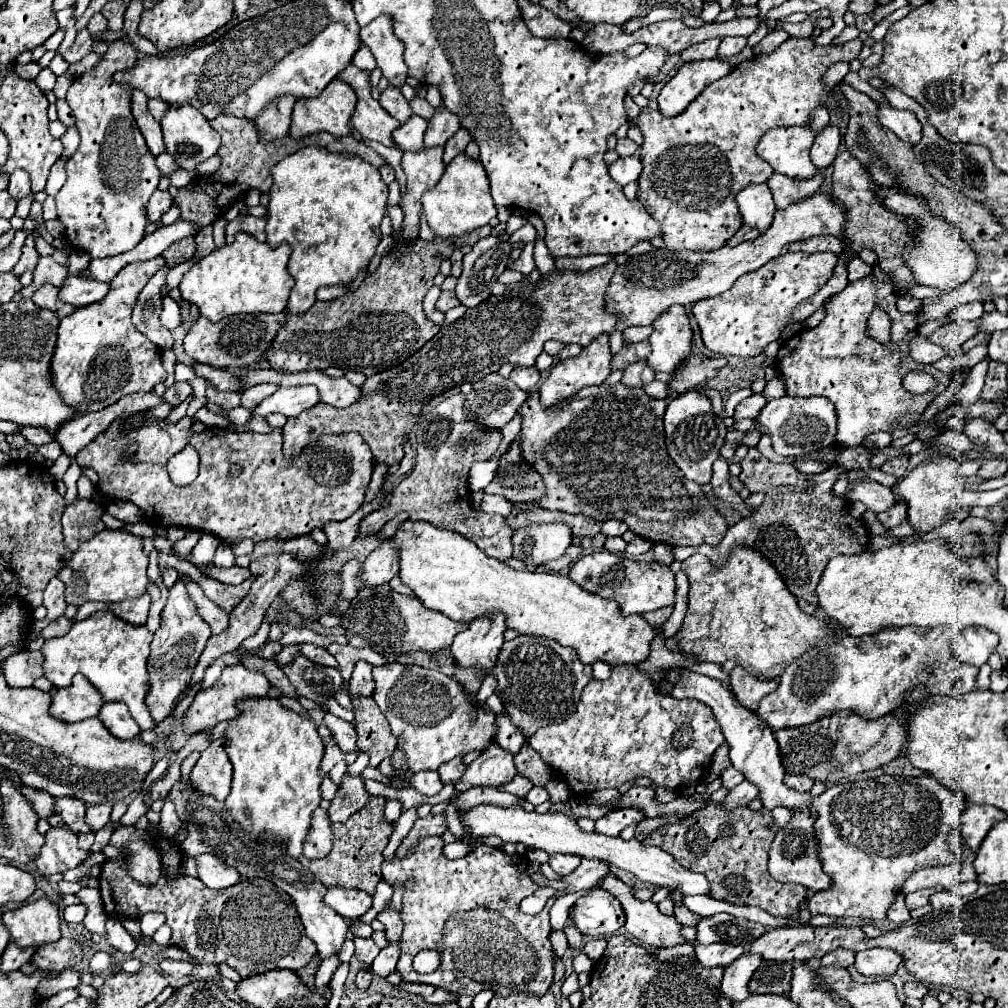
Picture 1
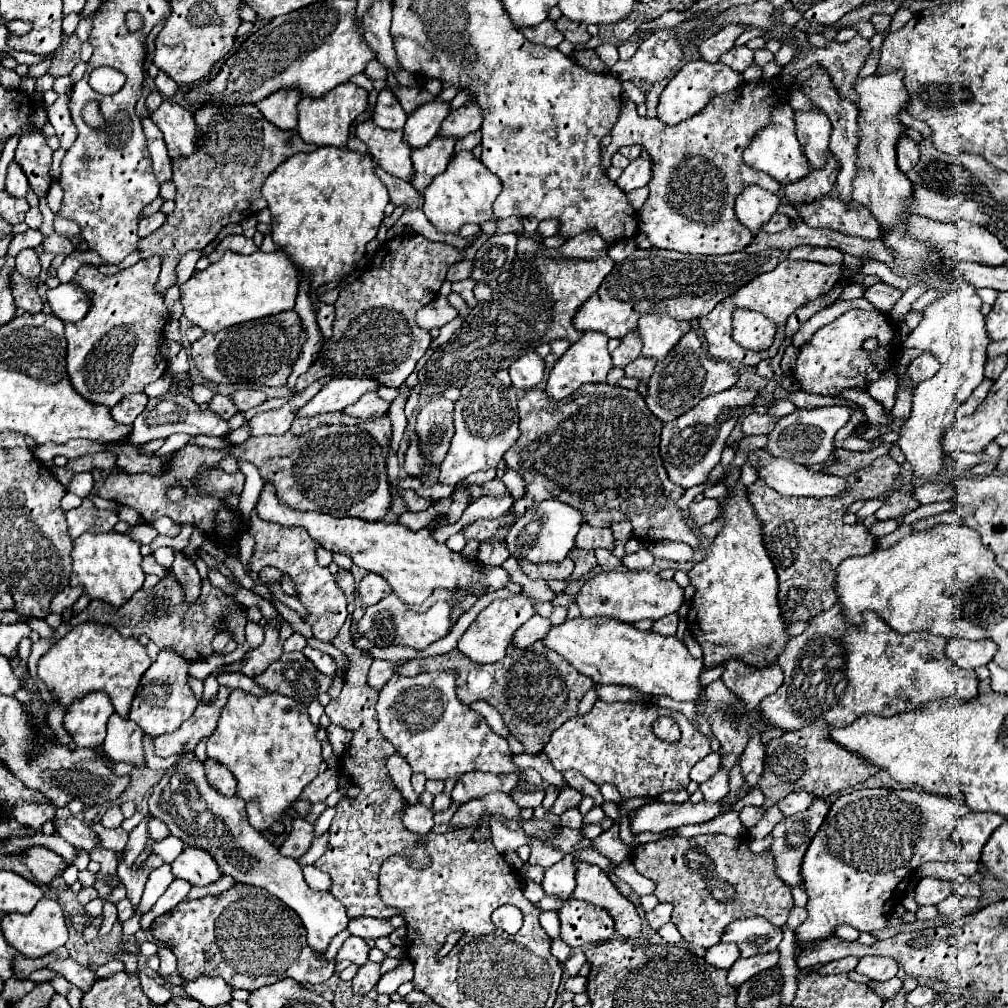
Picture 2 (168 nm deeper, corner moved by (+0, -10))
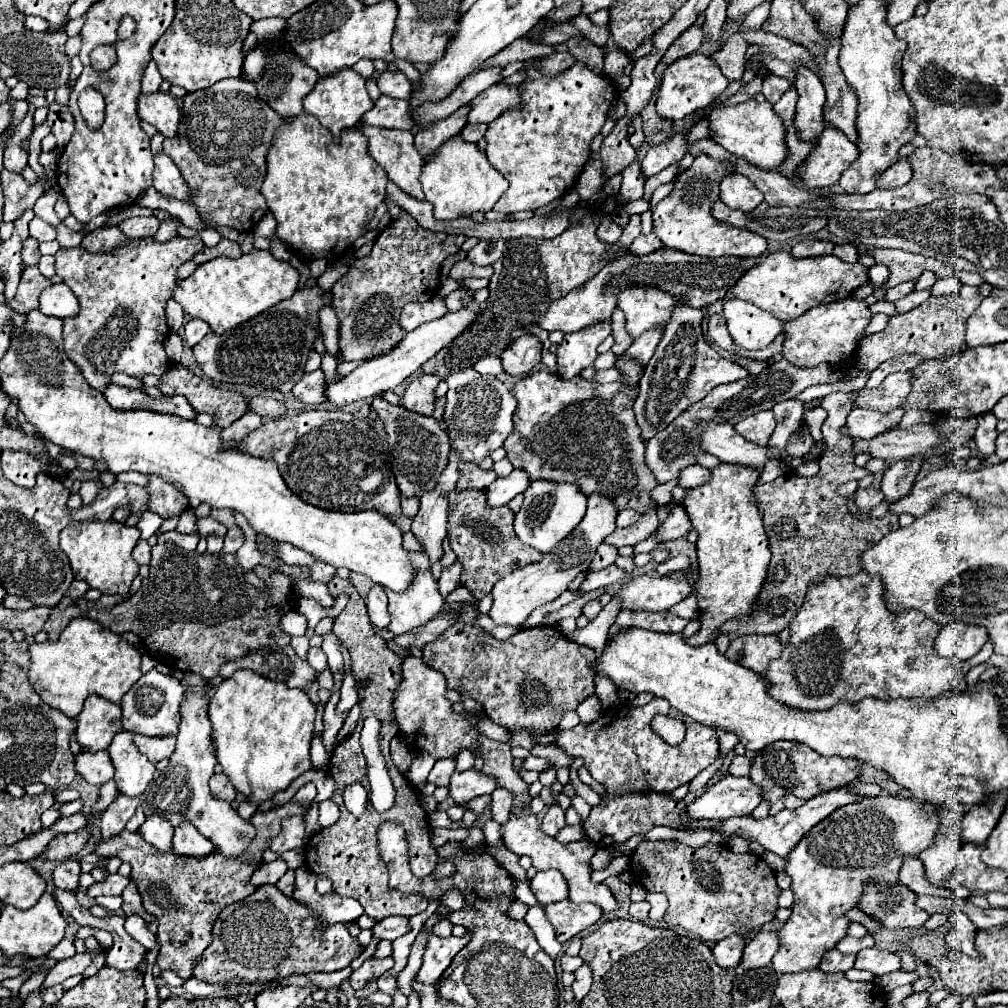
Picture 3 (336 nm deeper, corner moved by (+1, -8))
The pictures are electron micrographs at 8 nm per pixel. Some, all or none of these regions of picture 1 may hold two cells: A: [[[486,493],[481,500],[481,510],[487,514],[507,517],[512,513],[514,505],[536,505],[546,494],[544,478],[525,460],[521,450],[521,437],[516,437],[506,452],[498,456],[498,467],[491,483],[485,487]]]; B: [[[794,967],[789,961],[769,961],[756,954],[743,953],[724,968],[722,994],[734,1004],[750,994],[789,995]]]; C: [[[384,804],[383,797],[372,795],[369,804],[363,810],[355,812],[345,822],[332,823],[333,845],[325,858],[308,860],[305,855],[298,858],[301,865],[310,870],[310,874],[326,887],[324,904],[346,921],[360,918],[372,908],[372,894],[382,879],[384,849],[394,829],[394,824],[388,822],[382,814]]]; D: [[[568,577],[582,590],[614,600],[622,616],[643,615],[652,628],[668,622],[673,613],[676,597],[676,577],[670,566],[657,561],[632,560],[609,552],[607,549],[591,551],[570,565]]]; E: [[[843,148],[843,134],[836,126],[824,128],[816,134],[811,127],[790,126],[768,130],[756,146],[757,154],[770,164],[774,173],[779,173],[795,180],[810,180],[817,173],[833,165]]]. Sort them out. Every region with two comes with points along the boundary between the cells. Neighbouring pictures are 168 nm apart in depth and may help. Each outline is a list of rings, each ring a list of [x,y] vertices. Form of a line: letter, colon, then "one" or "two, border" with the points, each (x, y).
A: two, border (486, 494), (500, 495), (513, 505)
B: two, border (762, 959), (748, 982), (748, 991), (750, 993)
C: two, border (326, 887), (330, 884), (344, 885), (363, 889), (371, 895)
D: two, border (671, 607), (665, 606), (647, 611), (643, 615)
E: two, border (816, 134), (810, 145), (809, 159), (821, 171)

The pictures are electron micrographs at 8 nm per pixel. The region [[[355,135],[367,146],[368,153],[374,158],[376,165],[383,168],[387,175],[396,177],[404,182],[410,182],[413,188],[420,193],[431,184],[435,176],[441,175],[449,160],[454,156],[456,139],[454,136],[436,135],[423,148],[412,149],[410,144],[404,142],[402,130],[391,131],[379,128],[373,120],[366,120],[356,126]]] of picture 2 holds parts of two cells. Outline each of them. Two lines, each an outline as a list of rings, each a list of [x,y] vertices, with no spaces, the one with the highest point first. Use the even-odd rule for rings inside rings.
[[[372,119],[358,124],[356,128],[356,137],[365,143],[376,165],[383,168],[387,175],[411,183],[415,175],[410,158],[412,148],[404,142],[403,131],[379,128]]]
[[[436,135],[423,148],[412,149],[410,158],[415,175],[411,185],[415,190],[423,193],[433,178],[447,169],[449,160],[454,156],[455,143],[454,136]]]

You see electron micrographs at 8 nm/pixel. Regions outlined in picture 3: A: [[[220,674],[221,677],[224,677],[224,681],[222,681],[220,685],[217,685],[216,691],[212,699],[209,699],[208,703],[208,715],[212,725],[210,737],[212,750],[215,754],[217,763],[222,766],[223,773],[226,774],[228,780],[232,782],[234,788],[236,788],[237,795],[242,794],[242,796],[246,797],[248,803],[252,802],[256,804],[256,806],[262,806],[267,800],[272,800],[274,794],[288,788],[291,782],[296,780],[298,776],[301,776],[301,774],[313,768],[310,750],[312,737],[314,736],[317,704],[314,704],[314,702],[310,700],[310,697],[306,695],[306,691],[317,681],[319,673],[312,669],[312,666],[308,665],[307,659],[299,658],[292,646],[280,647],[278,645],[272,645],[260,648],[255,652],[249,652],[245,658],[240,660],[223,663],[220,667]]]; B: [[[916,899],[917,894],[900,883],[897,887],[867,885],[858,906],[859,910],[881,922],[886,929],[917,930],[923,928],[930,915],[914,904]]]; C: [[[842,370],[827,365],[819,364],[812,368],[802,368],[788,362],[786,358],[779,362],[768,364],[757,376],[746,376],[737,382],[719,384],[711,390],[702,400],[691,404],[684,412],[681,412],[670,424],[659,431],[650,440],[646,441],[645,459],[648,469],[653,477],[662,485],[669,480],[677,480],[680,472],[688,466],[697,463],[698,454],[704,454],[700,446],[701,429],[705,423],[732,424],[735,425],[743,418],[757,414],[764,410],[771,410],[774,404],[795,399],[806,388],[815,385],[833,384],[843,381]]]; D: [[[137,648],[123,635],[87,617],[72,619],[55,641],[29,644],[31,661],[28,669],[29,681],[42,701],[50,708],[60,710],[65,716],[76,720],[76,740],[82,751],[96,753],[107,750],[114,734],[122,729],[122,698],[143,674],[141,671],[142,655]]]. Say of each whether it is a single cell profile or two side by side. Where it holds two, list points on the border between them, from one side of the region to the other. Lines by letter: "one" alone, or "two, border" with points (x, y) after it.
A: two, border (224, 679), (237, 669), (246, 668), (305, 692)
B: one
C: one
D: two, border (120, 704), (109, 701), (96, 693), (90, 693), (85, 698), (80, 713), (74, 718)

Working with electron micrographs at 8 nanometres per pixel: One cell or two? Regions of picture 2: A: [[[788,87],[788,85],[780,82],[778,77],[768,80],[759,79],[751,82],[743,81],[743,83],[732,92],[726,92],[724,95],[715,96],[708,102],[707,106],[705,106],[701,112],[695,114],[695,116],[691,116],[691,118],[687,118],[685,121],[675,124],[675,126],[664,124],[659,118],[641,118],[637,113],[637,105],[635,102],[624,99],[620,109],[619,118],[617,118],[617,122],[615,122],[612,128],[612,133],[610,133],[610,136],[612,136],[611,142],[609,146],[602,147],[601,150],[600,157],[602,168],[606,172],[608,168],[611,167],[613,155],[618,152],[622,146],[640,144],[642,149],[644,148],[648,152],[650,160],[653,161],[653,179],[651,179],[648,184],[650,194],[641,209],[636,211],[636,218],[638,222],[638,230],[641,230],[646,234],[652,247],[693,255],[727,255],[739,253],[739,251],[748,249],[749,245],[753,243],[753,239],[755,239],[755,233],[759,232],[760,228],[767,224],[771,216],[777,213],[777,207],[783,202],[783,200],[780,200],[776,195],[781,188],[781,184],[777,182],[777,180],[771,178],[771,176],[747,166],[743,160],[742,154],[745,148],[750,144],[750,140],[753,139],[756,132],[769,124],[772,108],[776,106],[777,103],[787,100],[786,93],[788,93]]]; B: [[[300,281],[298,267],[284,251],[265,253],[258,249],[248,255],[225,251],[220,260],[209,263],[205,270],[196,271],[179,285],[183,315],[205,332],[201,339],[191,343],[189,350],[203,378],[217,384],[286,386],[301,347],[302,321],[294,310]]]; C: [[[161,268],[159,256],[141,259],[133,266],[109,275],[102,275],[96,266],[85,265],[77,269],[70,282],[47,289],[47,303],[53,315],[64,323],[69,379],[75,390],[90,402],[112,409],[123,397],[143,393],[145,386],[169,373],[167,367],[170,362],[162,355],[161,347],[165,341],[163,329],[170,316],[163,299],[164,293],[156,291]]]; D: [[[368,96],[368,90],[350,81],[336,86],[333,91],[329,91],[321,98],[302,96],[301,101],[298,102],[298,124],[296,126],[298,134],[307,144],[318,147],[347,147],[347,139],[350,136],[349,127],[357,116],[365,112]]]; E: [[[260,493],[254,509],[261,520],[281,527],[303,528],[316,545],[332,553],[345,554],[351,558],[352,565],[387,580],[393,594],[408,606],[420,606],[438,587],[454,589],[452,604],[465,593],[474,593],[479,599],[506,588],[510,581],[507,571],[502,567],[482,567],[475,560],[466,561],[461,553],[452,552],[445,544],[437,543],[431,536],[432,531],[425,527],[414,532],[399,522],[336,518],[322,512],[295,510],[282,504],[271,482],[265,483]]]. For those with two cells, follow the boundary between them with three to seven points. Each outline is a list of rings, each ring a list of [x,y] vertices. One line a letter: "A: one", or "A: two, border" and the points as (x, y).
A: two, border (775, 194), (763, 187), (752, 184), (745, 186), (734, 198), (734, 216), (754, 234)
B: two, border (293, 310), (287, 309), (278, 313), (235, 323), (215, 332), (205, 333)
C: two, border (69, 282), (74, 283), (88, 297), (89, 304), (80, 320), (64, 323)
D: one
E: one

